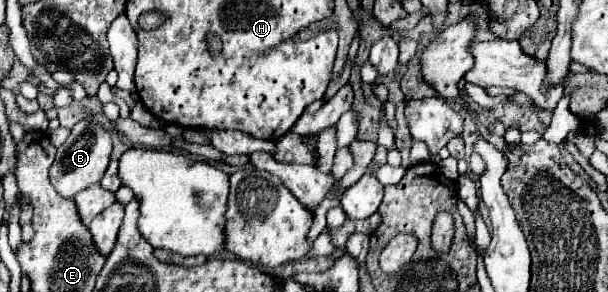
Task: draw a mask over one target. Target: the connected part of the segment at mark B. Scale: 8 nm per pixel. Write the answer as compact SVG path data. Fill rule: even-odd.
M79 121L73 127L69 139L57 149L55 163L49 171L53 187L57 189L57 193L63 199L73 199L79 191L101 181L101 177L109 165L109 155L111 155L111 133L105 131L95 121Z

